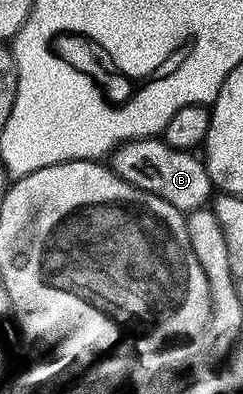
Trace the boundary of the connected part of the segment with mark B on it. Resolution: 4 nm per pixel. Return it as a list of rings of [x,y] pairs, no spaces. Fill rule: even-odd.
[[[159,136],[143,137],[137,141],[123,141],[121,145],[116,146],[110,154],[110,168],[126,183],[150,195],[158,195],[158,199],[166,199],[170,207],[187,215],[195,209],[205,208],[214,193],[207,164],[196,156],[195,152],[187,149],[170,147]]]

